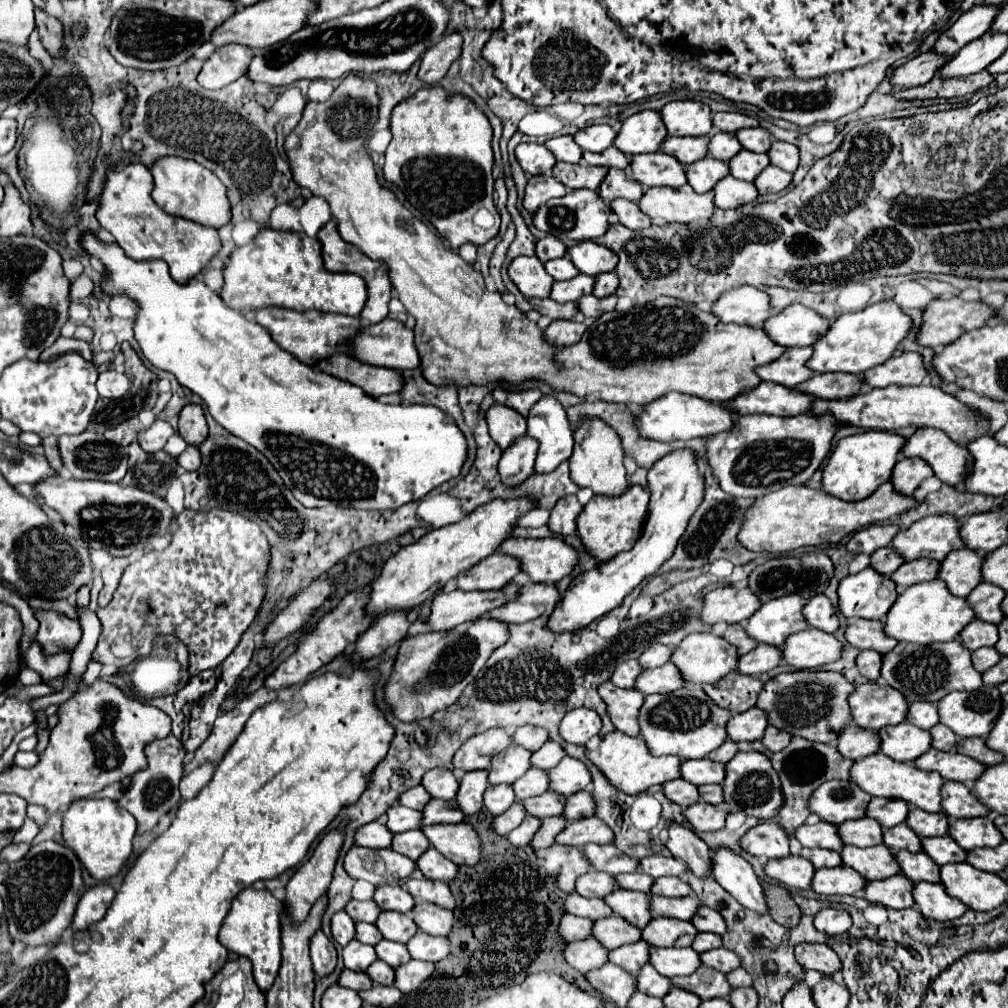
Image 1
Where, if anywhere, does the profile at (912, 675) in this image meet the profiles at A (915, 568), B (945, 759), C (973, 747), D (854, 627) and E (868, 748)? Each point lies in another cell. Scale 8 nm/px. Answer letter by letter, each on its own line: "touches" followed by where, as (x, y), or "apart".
A: apart
B: apart
C: apart
D: touches (891, 650)
E: apart

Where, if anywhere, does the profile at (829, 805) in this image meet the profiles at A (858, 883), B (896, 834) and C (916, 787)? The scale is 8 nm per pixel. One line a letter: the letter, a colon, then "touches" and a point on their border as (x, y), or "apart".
A: apart
B: apart
C: touches (861, 787)

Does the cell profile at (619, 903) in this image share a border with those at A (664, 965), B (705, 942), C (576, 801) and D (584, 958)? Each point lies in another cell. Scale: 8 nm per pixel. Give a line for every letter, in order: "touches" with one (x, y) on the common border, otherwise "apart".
A: apart
B: apart
C: apart
D: apart

